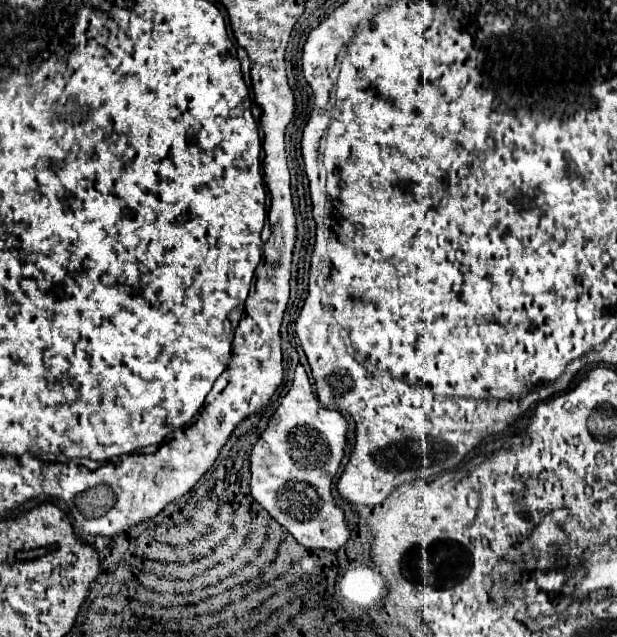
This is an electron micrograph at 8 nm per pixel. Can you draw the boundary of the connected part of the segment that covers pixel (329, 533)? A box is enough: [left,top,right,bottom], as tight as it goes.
[250,364,352,550]

